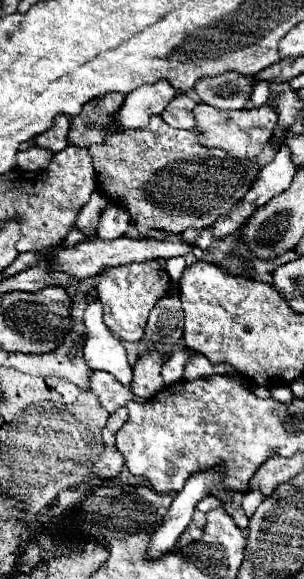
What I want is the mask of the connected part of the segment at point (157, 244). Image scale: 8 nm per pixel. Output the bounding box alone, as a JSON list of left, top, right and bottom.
[54,234,192,280]

